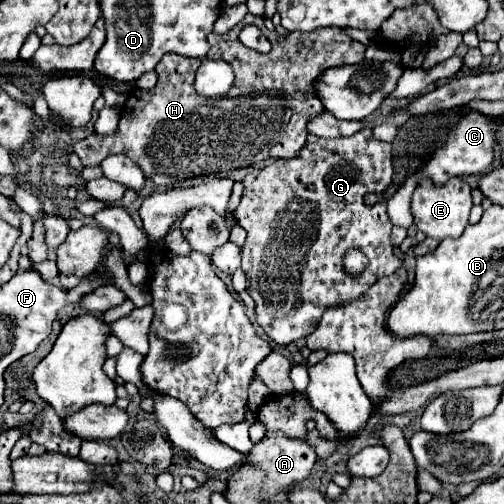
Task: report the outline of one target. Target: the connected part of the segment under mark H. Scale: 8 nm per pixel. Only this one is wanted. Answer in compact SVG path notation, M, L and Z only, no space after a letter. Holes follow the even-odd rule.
M246 15L242 23L238 23L234 29L230 29L224 35L210 33L208 35L210 51L208 59L222 59L232 65L234 69L234 85L230 91L230 107L220 107L216 101L210 101L206 97L196 95L192 83L194 83L194 71L200 65L200 59L194 57L180 57L180 61L164 63L166 73L160 73L156 87L152 91L134 89L122 108L118 129L112 135L98 135L90 133L82 141L74 145L74 153L82 159L84 167L96 167L100 165L108 155L122 153L128 155L144 173L148 179L152 179L156 185L172 187L184 179L198 177L198 175L210 175L210 173L226 173L238 167L256 165L268 157L276 159L288 159L294 157L306 143L306 123L316 113L320 113L324 107L320 105L320 99L316 93L312 93L312 81L328 67L338 65L356 65L364 59L366 47L348 35L344 35L338 27L324 27L316 29L312 33L290 33L290 35L278 35L276 31L268 31L264 27L264 19L256 15ZM254 23L264 31L264 35L272 43L270 53L256 53L248 47L244 47L238 39L238 33L244 25Z

